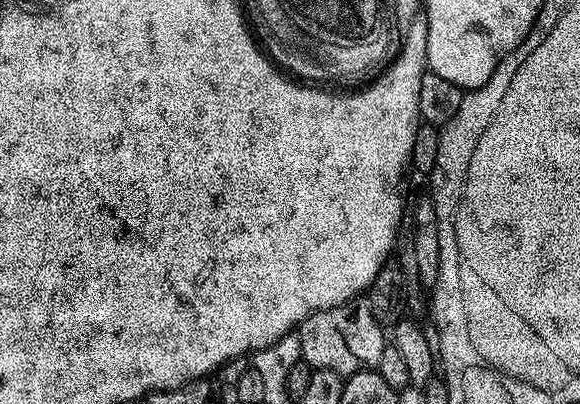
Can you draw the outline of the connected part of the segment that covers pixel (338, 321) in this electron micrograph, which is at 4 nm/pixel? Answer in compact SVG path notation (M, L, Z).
M353 300L347 306L335 306L329 310L316 310L298 327L302 344L301 359L312 365L313 370L329 370L341 376L357 374L363 370L376 370L378 360L386 345L386 330L372 315L372 308L364 300Z

